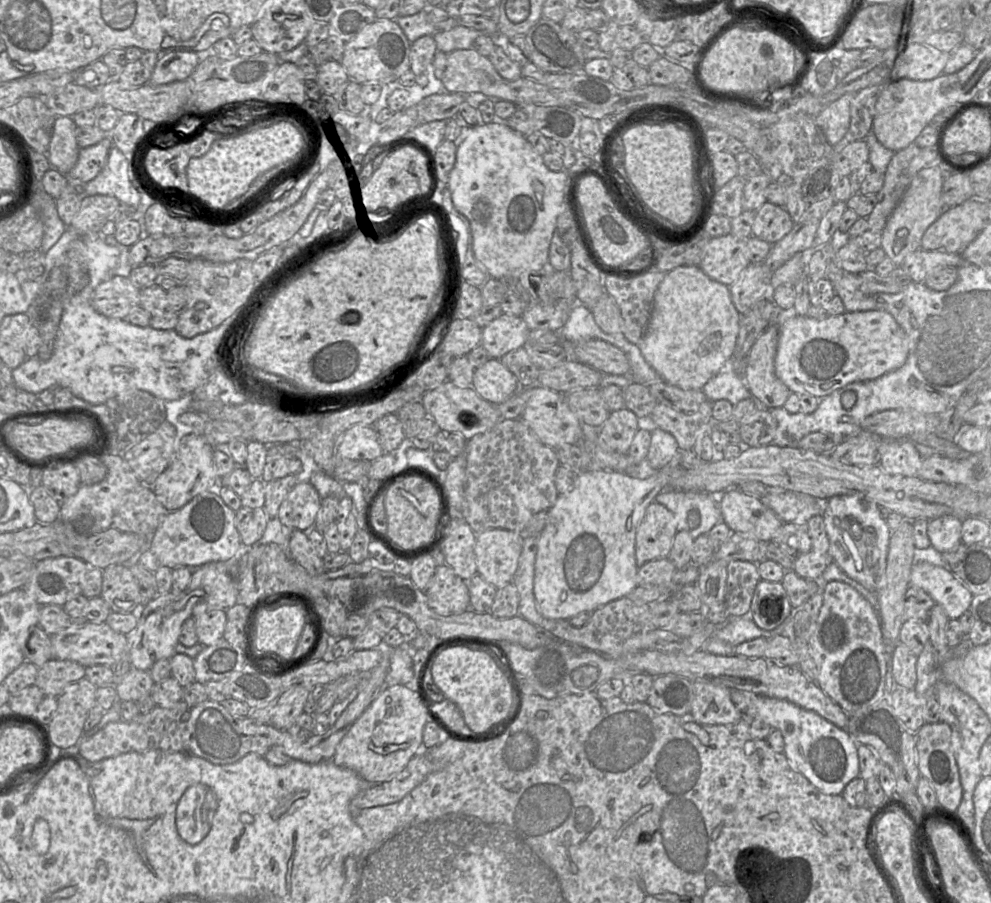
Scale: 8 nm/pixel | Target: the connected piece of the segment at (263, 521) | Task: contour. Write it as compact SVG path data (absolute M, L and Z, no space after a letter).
M241 507L235 511L235 525L243 548L256 544L263 536L270 517L264 507Z

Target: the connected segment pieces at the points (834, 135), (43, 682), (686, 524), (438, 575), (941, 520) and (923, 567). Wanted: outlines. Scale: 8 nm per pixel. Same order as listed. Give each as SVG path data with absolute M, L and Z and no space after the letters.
M845 93L815 117L815 123L829 145L835 145L846 134L850 123L850 104L855 94Z
M52 658L39 668L35 684L44 696L58 697L67 686L85 678L85 672L77 662Z
M665 489L655 501L670 510L678 531L687 531L693 539L708 532L719 522L722 515L717 495L695 491Z
M446 564L436 567L425 593L430 608L439 615L451 616L471 609L466 581Z
M945 515L928 521L927 534L931 547L940 553L956 549L961 542L962 520Z
M915 562L909 585L924 590L940 604L949 619L958 619L969 610L973 594L949 569L929 562Z

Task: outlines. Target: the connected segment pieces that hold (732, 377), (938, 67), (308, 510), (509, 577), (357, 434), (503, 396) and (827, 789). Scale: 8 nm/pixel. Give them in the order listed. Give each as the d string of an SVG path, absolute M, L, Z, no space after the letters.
M723 368L702 388L709 401L727 400L735 406L741 400L751 397L744 378L734 368Z
M903 43L895 59L890 72L890 81L897 81L903 78L912 80L931 80L944 73L950 53L930 47L925 43Z
M298 482L281 503L277 518L286 527L308 532L314 527L321 500L310 482Z
M488 529L476 534L477 573L495 588L512 583L524 535L505 529Z
M357 424L346 430L338 446L343 460L372 462L384 454L379 437L373 426Z
M490 358L475 369L472 387L482 399L492 405L505 402L521 389L516 376L500 359L495 358Z
M737 688L728 689L731 701L743 718L760 719L782 733L783 754L787 758L789 768L802 774L819 791L828 795L841 795L846 785L859 777L857 743L845 729L840 729L815 712L805 710L789 701Z

